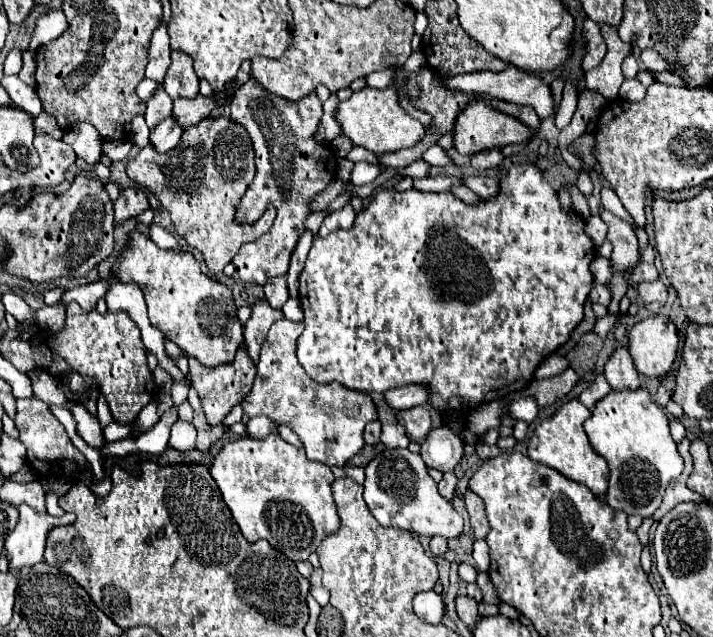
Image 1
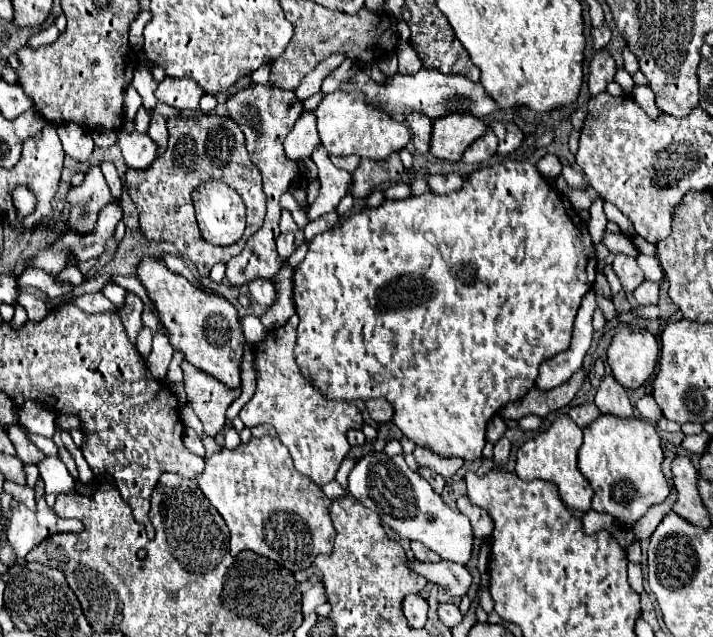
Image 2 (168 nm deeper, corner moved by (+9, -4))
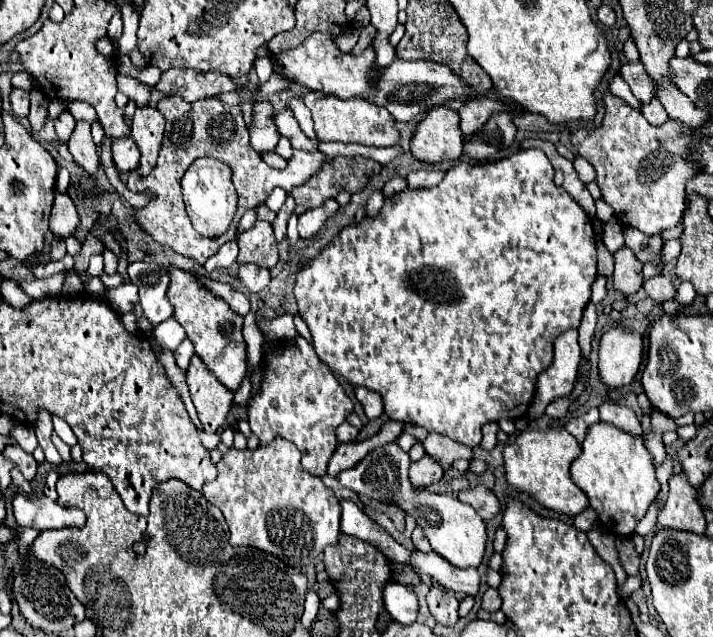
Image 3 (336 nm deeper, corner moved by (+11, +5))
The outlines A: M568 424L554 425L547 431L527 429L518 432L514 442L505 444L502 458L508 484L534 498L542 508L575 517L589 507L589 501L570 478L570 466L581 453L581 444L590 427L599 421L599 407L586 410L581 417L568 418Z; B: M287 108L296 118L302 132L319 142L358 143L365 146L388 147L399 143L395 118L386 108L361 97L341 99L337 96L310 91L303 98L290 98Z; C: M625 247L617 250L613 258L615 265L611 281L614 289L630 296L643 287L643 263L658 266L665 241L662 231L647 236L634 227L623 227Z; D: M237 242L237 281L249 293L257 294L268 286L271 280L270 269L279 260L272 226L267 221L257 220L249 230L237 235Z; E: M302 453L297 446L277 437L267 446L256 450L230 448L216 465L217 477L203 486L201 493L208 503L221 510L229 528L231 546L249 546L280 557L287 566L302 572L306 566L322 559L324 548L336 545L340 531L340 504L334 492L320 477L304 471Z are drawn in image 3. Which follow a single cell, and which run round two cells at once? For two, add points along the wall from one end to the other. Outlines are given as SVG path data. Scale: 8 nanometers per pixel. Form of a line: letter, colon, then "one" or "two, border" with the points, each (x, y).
A: two, border (563, 424), (564, 428), (580, 445)
B: two, border (303, 98), (302, 101), (310, 112), (317, 140)
C: two, border (625, 247), (633, 255), (642, 263)
D: two, border (237, 265), (239, 263), (252, 262), (269, 269)
E: one

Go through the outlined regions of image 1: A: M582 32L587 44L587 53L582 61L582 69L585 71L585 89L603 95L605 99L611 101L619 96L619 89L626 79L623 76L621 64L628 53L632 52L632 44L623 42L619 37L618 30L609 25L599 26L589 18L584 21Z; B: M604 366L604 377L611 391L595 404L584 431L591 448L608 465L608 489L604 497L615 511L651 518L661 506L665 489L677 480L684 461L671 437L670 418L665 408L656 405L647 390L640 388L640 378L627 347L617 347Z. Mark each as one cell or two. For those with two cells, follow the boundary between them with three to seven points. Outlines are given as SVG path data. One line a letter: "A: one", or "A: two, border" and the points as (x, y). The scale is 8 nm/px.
A: two, border (600, 26), (600, 32), (607, 49), (600, 63), (585, 72)
B: two, border (639, 388), (633, 390), (626, 389), (624, 391), (611, 390)

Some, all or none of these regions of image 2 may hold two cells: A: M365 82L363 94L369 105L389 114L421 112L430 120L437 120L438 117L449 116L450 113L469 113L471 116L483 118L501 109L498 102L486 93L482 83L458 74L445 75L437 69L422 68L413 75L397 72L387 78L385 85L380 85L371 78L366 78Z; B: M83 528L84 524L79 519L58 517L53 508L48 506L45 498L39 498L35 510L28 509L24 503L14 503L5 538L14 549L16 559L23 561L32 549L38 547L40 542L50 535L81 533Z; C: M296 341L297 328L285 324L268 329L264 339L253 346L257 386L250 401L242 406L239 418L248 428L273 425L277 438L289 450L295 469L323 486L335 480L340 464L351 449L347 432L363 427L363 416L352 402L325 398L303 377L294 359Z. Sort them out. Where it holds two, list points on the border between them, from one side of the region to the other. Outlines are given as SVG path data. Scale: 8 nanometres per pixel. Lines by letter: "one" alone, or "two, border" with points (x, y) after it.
A: one
B: one
C: one

